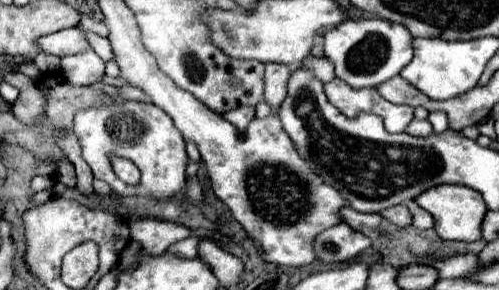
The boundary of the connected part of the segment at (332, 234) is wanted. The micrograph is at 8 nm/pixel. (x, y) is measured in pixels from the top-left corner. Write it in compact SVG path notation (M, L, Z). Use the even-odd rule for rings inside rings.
M345 222L321 232L313 242L317 258L323 262L345 262L369 246L371 240Z

